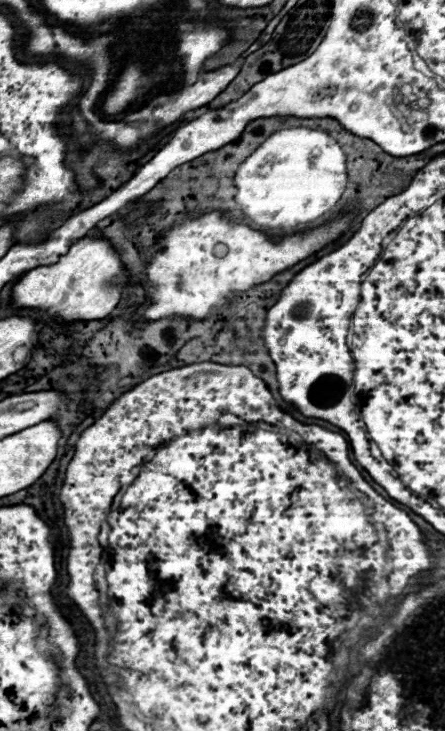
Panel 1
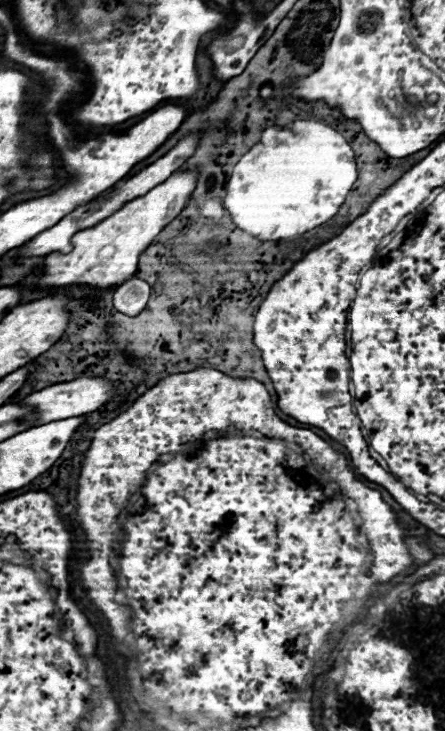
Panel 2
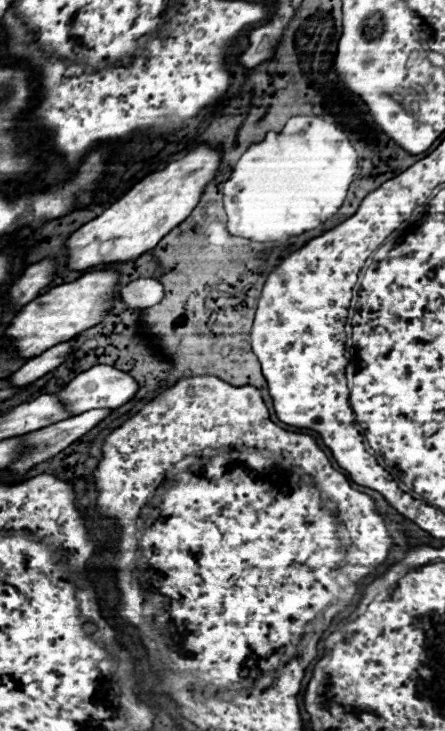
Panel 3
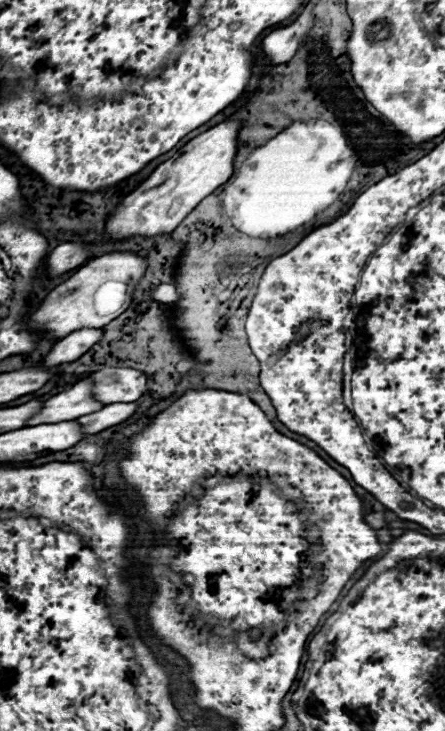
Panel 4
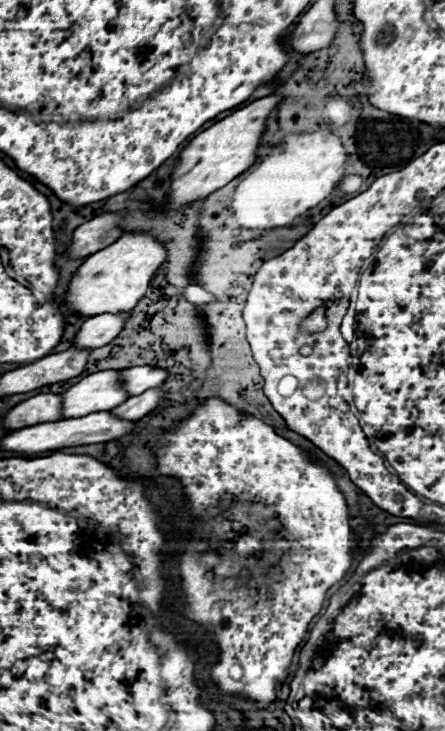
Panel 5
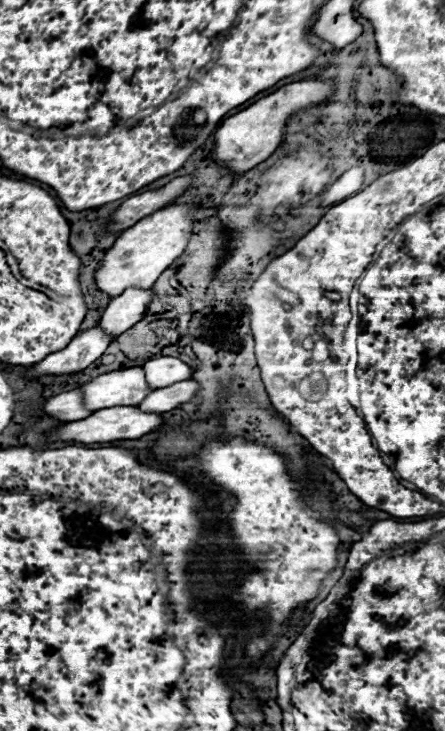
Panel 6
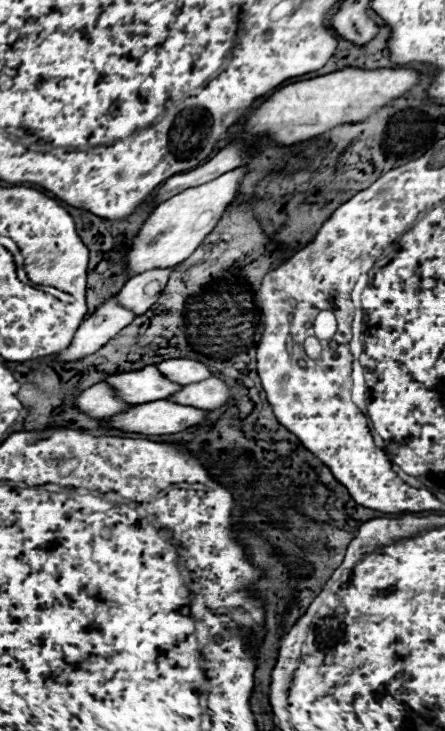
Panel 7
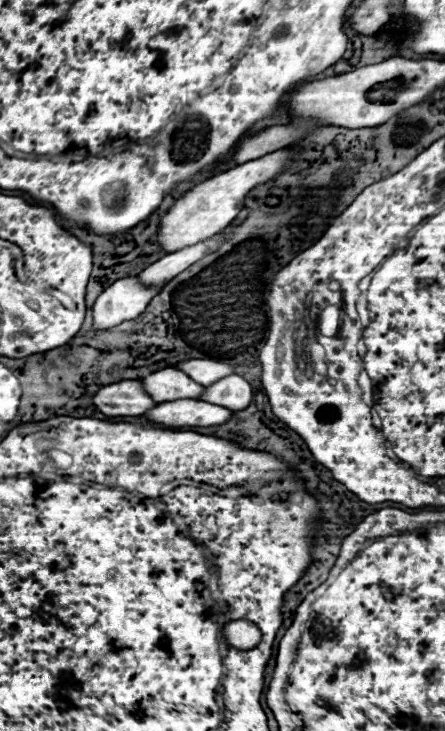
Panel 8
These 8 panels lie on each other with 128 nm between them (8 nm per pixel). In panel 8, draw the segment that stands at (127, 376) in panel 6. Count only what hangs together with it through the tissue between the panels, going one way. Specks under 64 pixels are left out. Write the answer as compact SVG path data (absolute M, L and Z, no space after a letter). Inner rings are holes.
M162 368L158 372L148 374L144 380L146 392L156 402L166 402L168 398L200 398L204 392L204 386L188 378L178 368Z

